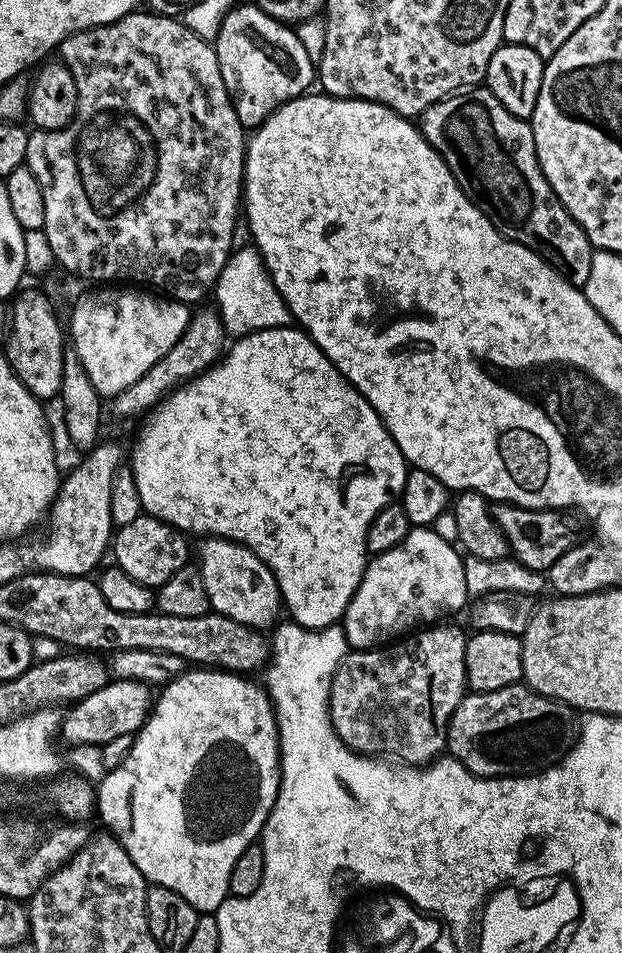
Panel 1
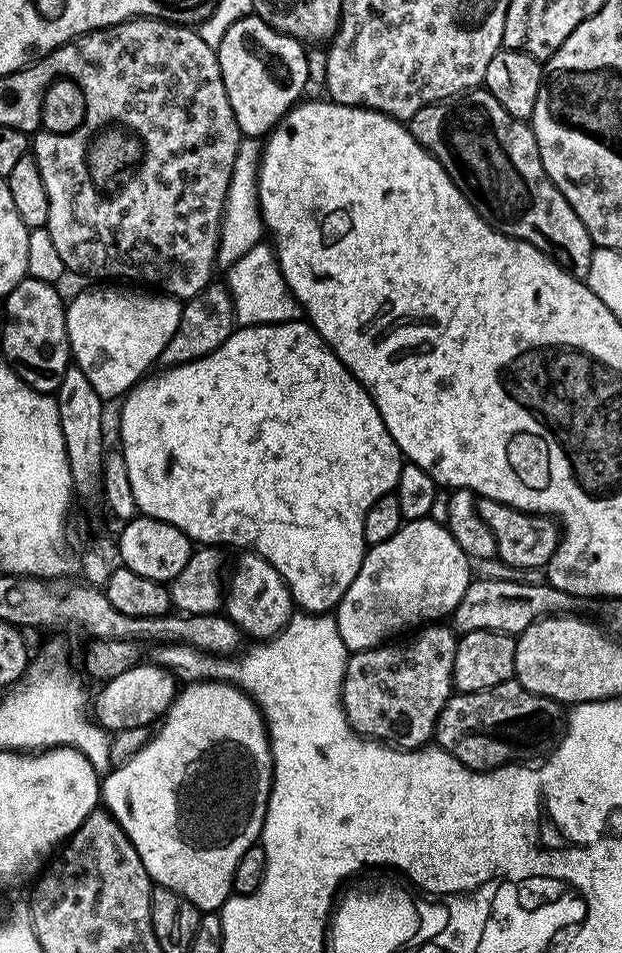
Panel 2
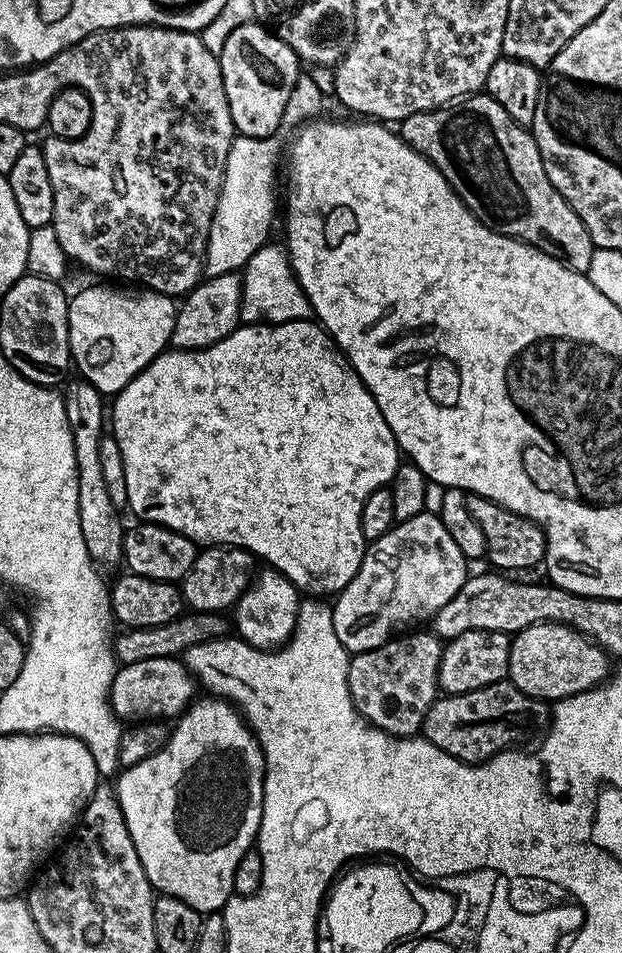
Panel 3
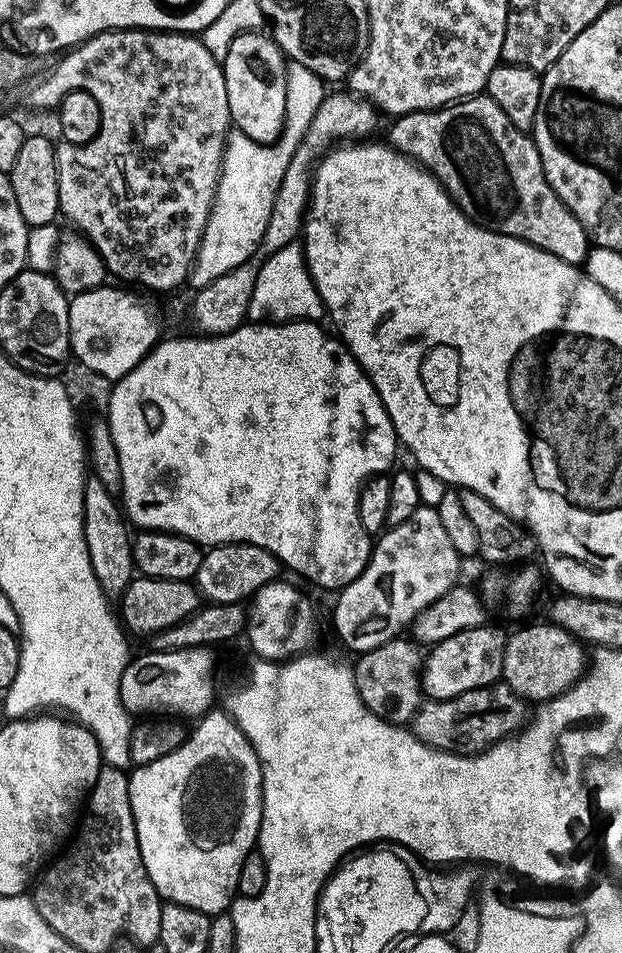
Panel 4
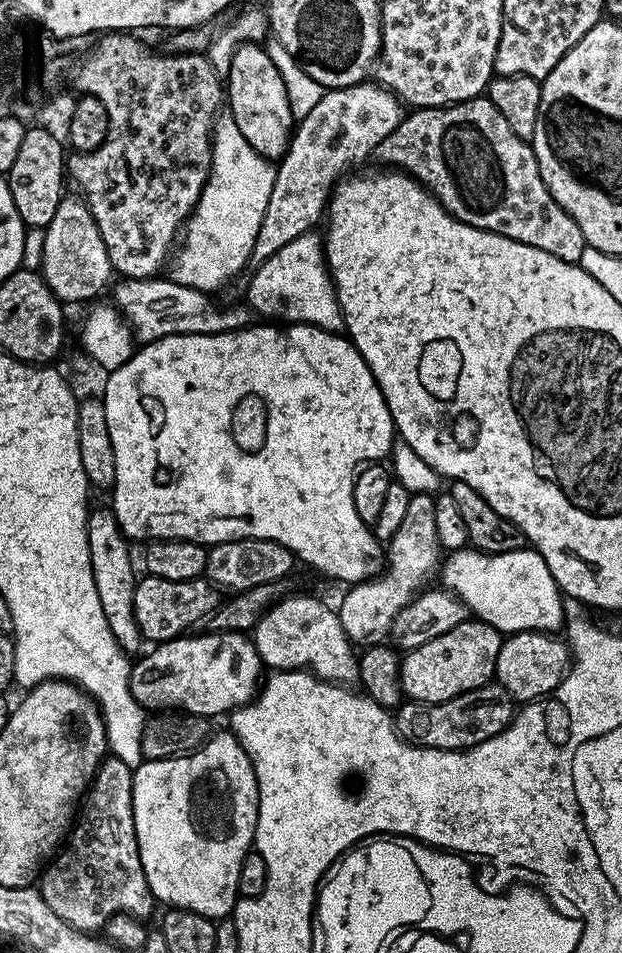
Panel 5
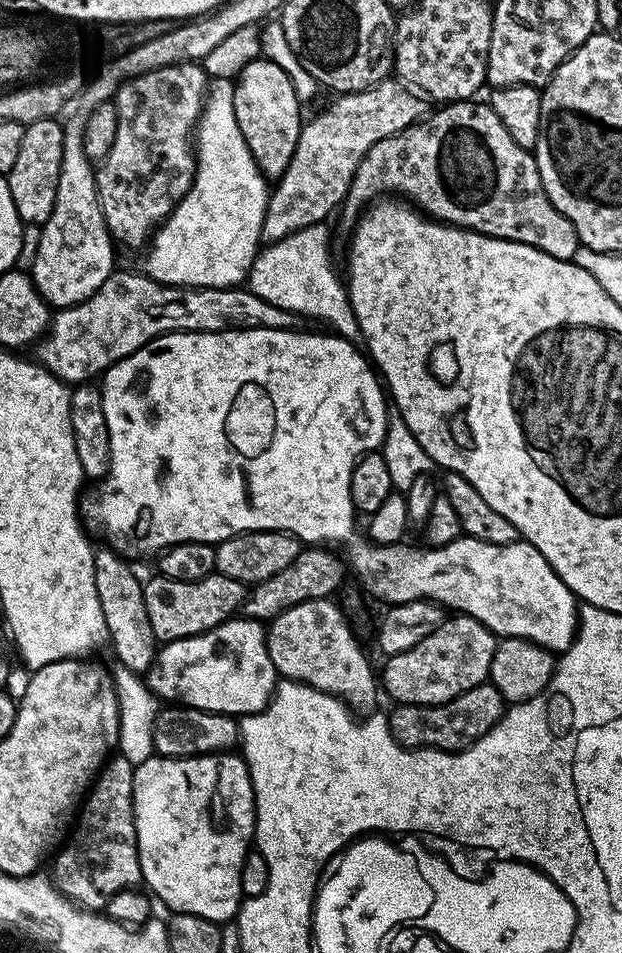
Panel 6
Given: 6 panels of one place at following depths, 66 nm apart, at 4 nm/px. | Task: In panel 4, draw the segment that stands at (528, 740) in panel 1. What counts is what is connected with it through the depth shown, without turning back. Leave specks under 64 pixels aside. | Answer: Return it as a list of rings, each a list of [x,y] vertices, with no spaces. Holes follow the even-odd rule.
[[[503,682],[466,690],[466,694],[449,700],[425,699],[410,721],[410,730],[426,746],[441,748],[443,752],[475,754],[485,752],[491,744],[513,735],[524,727],[530,708],[520,695]]]

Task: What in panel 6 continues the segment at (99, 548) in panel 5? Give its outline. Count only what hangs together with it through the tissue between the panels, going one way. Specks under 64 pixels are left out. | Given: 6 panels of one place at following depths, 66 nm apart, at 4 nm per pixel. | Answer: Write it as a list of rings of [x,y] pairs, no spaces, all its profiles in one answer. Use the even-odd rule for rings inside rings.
[[[104,546],[96,552],[94,570],[98,586],[98,602],[102,606],[102,618],[106,622],[107,639],[112,640],[119,667],[129,668],[137,674],[147,673],[158,651],[158,641],[150,626],[144,602],[144,585],[141,577],[132,573],[133,565],[125,557]]]

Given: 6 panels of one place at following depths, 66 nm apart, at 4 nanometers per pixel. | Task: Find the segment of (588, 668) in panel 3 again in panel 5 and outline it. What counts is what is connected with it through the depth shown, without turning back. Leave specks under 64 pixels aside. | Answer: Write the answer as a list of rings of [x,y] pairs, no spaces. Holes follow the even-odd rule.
[[[513,632],[498,650],[495,683],[512,695],[513,701],[531,702],[551,696],[568,671],[570,649],[559,635],[547,632]]]

